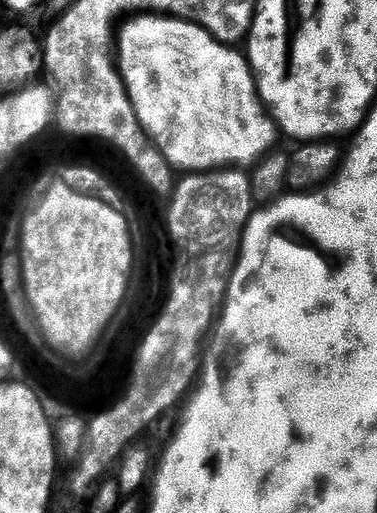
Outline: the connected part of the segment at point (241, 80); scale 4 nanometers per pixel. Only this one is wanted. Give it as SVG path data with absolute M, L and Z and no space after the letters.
M138 16L127 21L125 25L121 27L116 38L118 69L122 75L122 81L126 83L126 90L130 93L130 99L142 129L154 141L154 145L158 147L158 150L166 157L171 166L182 172L217 172L223 168L250 168L261 162L267 154L277 147L274 145L277 144L278 138L280 139L280 131L266 107L262 105L261 98L258 97L258 84L250 69L247 55L243 51L241 54L238 48L233 45L217 42L203 26L197 26L195 22L183 22L181 18Z

